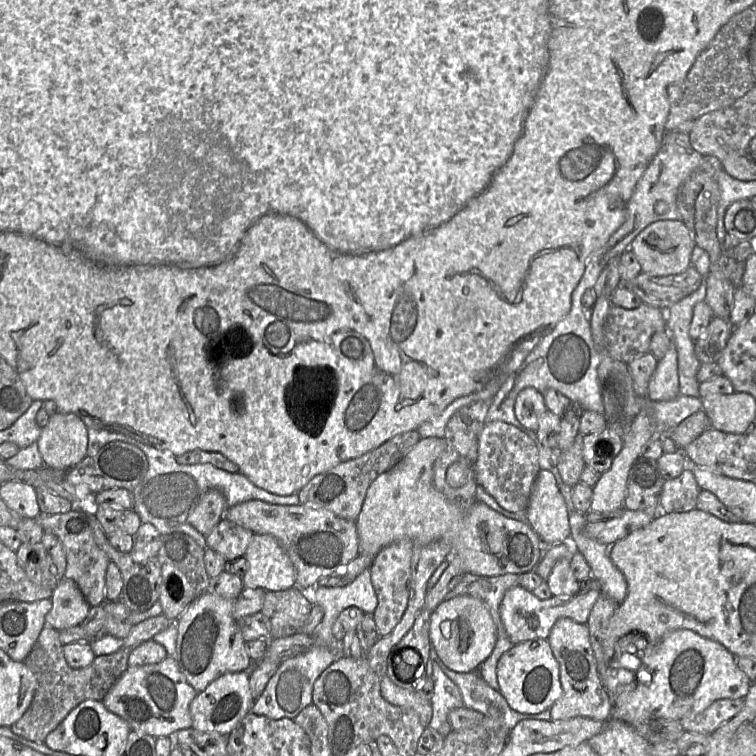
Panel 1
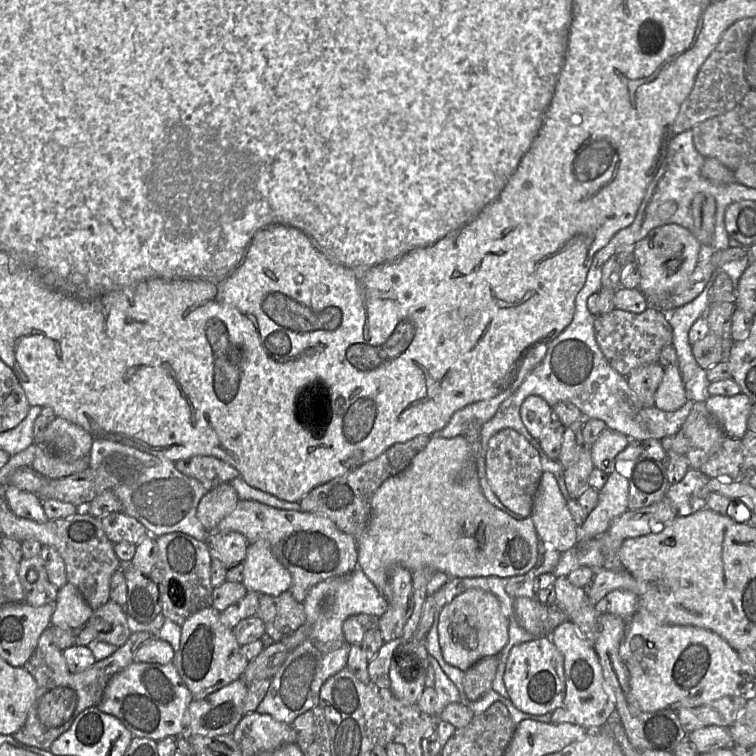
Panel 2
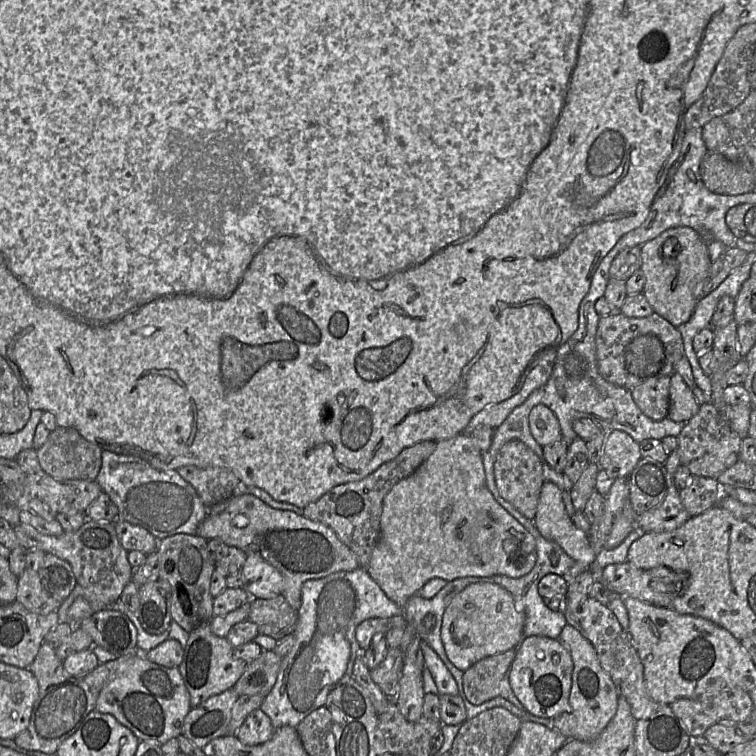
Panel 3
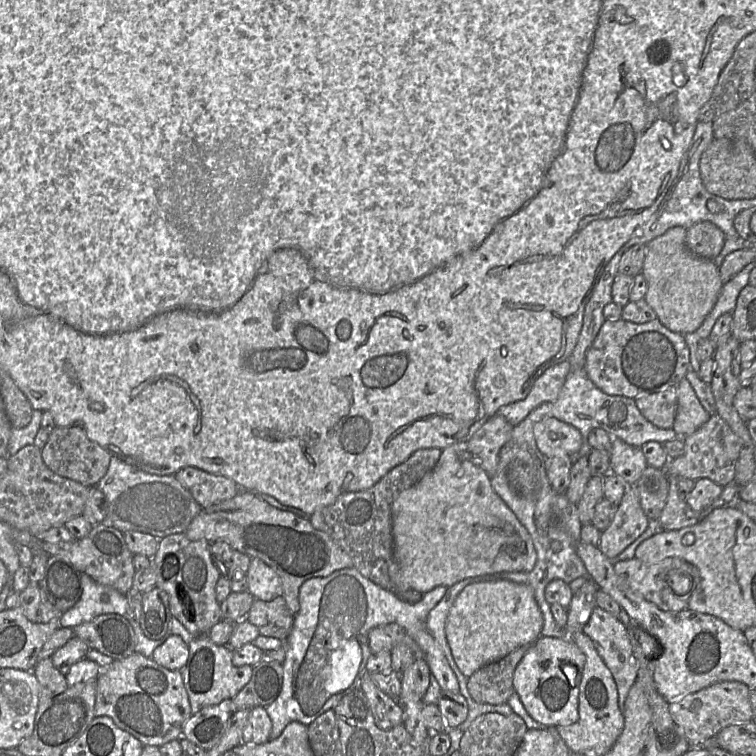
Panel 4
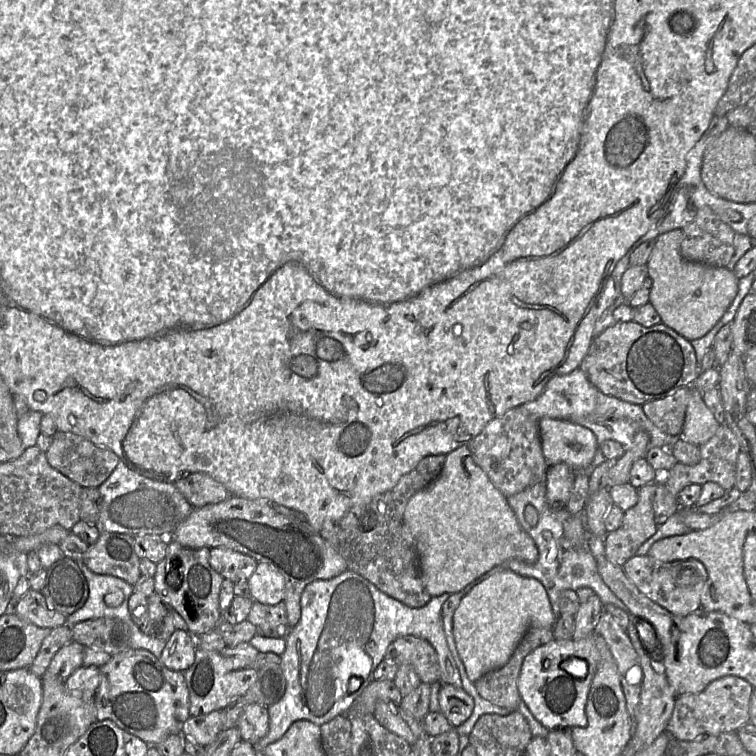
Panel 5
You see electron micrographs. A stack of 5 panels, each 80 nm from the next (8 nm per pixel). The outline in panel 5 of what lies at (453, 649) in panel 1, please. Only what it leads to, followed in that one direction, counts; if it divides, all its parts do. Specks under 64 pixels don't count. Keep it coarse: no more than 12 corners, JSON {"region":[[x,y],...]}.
{"region":[[504,570],[452,626],[470,681],[556,618],[545,587]]}

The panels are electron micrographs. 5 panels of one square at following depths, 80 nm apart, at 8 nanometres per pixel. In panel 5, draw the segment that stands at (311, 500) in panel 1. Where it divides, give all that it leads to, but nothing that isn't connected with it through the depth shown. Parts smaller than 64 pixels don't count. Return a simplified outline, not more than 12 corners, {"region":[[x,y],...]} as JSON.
{"region":[[424,457],[396,486],[319,534],[355,572],[425,606],[407,503],[442,472]]}

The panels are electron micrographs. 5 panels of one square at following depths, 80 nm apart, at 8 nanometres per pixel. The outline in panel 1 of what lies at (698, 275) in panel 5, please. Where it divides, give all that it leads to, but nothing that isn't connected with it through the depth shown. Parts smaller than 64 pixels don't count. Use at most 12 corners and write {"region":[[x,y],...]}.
{"region":[[658,220],[631,242],[642,272],[691,266],[695,247],[679,220]]}

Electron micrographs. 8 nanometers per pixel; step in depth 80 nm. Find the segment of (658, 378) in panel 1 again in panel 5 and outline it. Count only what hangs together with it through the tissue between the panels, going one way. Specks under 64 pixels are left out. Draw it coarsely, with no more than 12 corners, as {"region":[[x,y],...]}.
{"region":[[693,386],[680,438],[699,446],[720,424]]}

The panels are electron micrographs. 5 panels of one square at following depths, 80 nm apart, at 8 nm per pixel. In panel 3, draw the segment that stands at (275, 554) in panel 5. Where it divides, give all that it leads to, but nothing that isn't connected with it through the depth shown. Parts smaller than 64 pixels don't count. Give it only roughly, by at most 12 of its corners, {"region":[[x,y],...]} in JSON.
{"region":[[248,493],[196,535],[259,554],[296,611],[302,585],[359,567],[327,525]]}

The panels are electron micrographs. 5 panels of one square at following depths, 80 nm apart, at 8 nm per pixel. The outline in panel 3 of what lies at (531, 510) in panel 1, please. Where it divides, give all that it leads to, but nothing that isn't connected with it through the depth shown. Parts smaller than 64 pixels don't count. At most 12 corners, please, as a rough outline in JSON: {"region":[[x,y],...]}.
{"region":[[543,483],[533,522],[576,564],[598,552],[567,514],[562,491]]}

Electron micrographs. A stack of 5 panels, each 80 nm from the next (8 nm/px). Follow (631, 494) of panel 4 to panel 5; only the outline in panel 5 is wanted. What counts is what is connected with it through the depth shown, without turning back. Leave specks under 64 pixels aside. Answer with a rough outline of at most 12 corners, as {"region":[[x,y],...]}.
{"region":[[656,481],[638,488],[638,502],[603,538],[605,556],[622,568],[655,534]]}

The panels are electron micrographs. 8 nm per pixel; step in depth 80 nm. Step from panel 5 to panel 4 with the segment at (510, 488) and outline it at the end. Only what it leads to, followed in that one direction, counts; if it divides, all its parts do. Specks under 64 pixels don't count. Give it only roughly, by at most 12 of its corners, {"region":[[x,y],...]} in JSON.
{"region":[[489,418],[468,441],[474,459],[490,478],[513,427]]}

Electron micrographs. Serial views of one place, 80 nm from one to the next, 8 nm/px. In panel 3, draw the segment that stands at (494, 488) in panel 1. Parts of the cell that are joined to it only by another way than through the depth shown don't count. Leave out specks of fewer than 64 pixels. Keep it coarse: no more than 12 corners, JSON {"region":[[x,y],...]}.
{"region":[[511,440],[499,450],[499,494],[533,520],[545,482],[541,459]]}

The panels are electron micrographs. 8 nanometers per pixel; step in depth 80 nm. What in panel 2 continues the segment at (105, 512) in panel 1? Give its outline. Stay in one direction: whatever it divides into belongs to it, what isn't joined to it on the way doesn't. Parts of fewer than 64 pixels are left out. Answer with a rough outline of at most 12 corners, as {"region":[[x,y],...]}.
{"region":[[124,512],[100,520],[113,543],[137,545],[150,534]]}

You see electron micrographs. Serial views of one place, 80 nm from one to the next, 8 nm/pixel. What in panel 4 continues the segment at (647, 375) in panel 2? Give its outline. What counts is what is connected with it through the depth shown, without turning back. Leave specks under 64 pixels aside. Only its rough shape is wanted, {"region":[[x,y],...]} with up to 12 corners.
{"region":[[676,386],[634,400],[661,429],[673,428]]}

